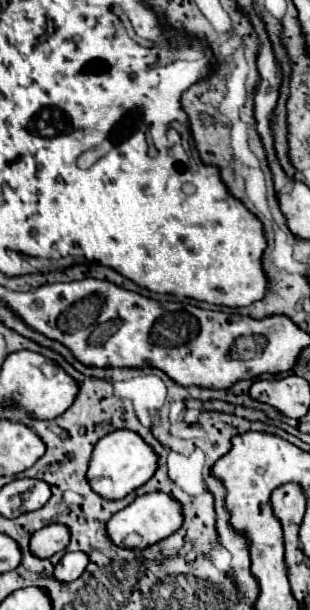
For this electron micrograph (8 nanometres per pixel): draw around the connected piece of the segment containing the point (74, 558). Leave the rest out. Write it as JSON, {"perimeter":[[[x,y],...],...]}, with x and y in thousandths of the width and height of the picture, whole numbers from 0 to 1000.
{"perimeter":[[[258,903],[213,907],[174,930],[174,949],[194,956],[226,956],[258,946],[258,939],[277,933],[277,926],[284,926],[284,913],[271,913],[271,907],[258,907]]]}

